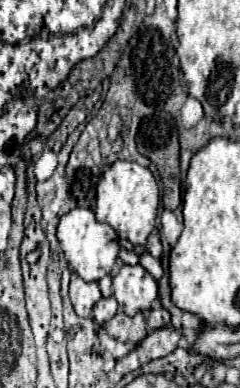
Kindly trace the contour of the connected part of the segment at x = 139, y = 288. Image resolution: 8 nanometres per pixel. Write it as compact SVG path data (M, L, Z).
M122 264L112 278L112 288L124 314L144 312L158 298L156 280L140 264Z

